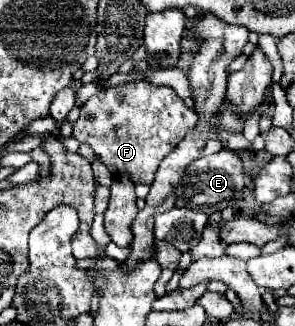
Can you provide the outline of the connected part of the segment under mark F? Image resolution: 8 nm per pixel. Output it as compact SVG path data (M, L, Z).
M137 81L93 95L73 123L73 137L87 143L113 175L129 175L133 183L151 185L161 159L177 147L191 125L197 125L195 109L189 109L171 87Z

